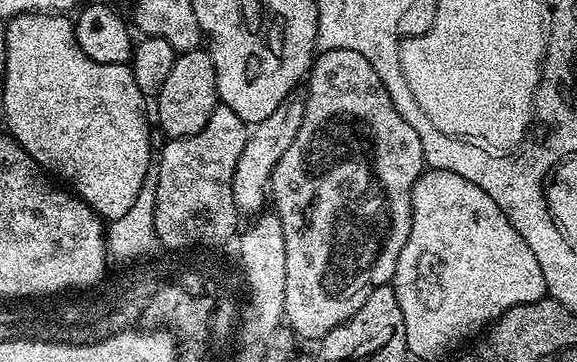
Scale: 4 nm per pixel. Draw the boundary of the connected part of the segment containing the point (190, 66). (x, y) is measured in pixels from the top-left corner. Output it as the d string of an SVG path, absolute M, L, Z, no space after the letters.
M199 47L189 49L187 53L178 53L172 63L172 71L160 87L156 98L158 104L158 125L167 134L167 138L196 135L212 119L212 111L220 102L216 87L216 67L209 52Z

